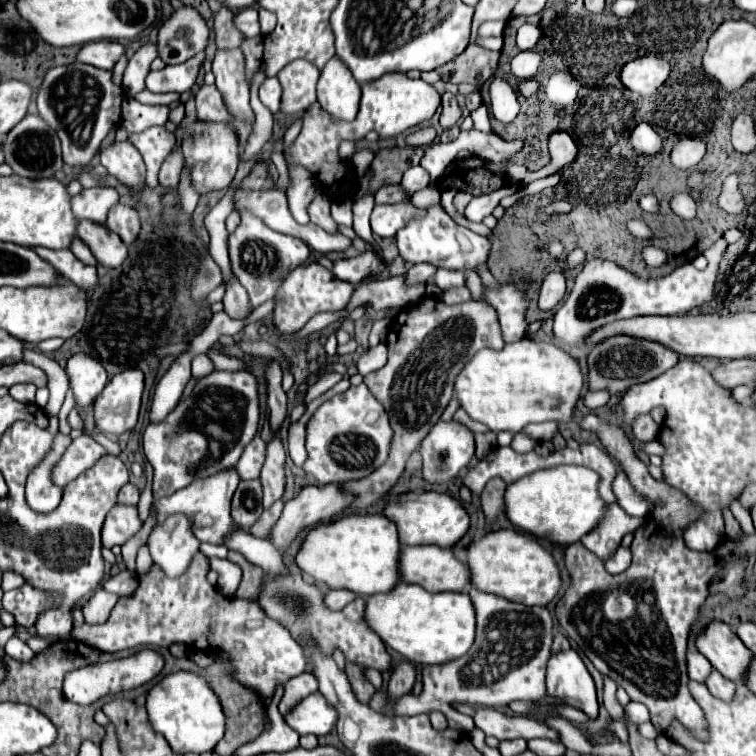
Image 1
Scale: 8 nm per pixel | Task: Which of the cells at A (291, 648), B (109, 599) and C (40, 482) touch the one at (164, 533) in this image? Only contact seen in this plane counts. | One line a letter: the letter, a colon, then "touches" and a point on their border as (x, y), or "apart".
A: touches (175, 577)
B: apart
C: apart

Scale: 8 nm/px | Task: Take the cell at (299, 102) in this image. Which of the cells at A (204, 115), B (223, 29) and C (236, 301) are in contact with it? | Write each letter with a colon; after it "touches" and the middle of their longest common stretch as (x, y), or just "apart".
A: apart
B: apart
C: apart

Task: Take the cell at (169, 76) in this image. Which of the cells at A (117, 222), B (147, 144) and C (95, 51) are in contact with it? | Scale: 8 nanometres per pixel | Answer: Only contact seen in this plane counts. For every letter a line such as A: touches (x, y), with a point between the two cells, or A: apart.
A: apart
B: apart
C: apart

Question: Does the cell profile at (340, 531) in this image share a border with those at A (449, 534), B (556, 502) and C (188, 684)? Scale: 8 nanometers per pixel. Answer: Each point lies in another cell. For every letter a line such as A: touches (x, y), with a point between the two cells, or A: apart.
A: touches (396, 527)
B: apart
C: apart

